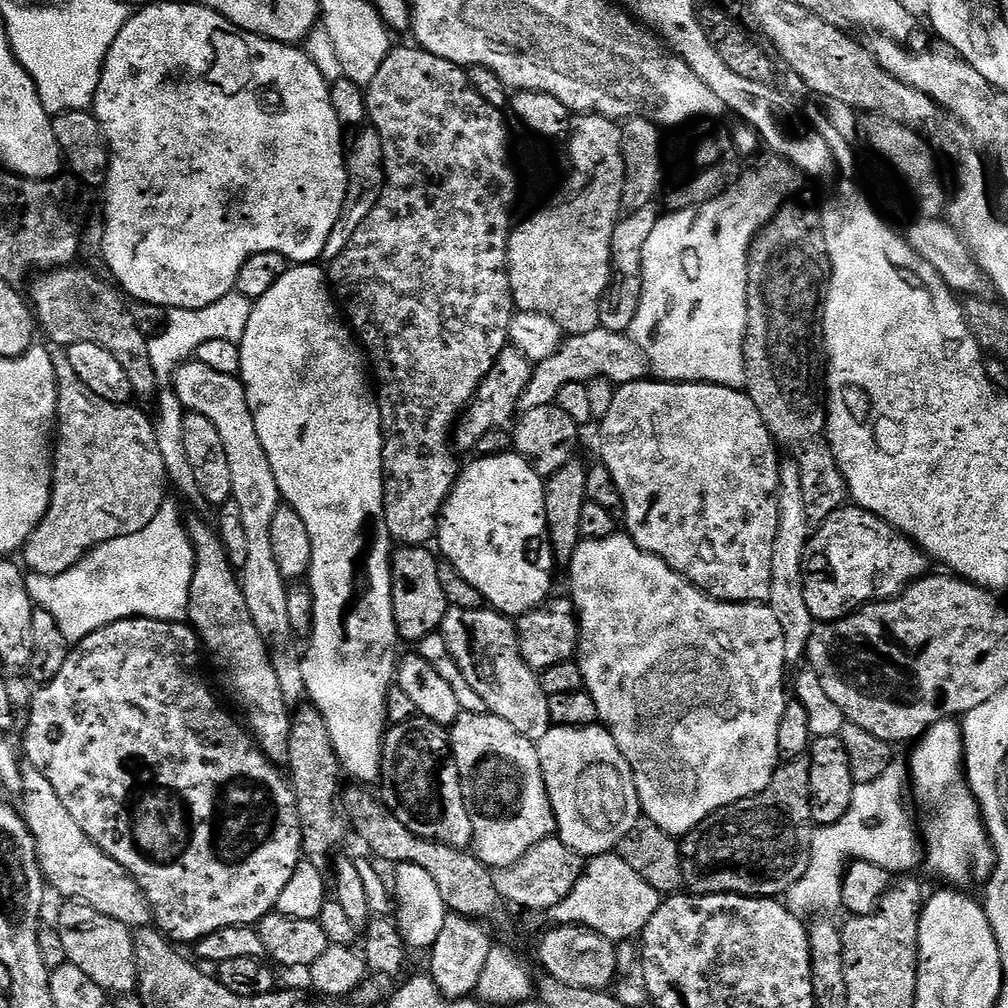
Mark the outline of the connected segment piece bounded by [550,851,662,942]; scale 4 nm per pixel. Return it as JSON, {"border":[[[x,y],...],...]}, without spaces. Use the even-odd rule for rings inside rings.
{"border":[[[611,851],[605,856],[593,856],[585,863],[584,873],[578,878],[574,890],[570,890],[570,894],[566,894],[566,898],[562,898],[558,906],[550,909],[551,923],[556,926],[589,928],[605,936],[607,940],[628,942],[639,937],[646,922],[654,918],[654,910],[658,910],[661,899],[661,893],[656,892],[654,886],[647,884],[637,872],[630,870],[630,866],[626,866],[626,862],[622,862],[622,858],[615,851]]]}

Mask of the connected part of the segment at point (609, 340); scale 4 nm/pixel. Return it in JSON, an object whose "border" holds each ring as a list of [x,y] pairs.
{"border":[[[598,327],[586,334],[568,336],[559,350],[532,369],[532,377],[520,399],[520,412],[529,412],[538,406],[555,404],[562,386],[587,384],[590,380],[606,379],[613,386],[645,379],[650,369],[642,350],[632,341],[631,335],[611,332]]]}

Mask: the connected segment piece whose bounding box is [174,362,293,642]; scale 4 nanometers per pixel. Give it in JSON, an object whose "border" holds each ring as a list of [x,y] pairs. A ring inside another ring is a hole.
{"border":[[[185,362],[175,374],[174,391],[181,408],[202,414],[202,418],[208,418],[214,424],[219,437],[222,438],[222,446],[226,448],[226,462],[230,462],[230,479],[234,481],[232,499],[238,502],[242,510],[242,526],[246,526],[247,557],[246,566],[242,570],[242,583],[246,606],[250,606],[250,618],[254,618],[254,626],[265,642],[291,637],[293,631],[290,626],[290,614],[286,614],[286,594],[289,585],[278,570],[278,562],[274,562],[274,546],[270,538],[270,526],[274,526],[274,514],[282,507],[282,497],[278,490],[278,482],[274,478],[274,470],[270,470],[270,458],[266,458],[266,450],[262,450],[262,442],[258,442],[258,430],[254,427],[254,416],[250,414],[250,402],[246,398],[244,384],[236,376],[218,374],[218,370],[210,370],[210,366],[205,364]]]}

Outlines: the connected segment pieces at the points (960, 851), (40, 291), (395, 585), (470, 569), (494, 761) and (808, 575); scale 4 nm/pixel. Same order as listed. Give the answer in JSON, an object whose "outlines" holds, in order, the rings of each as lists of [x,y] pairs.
{"outlines":[[[[955,719],[943,720],[935,724],[931,730],[925,732],[919,740],[915,741],[912,752],[912,760],[910,759],[910,784],[916,787],[916,796],[920,799],[922,807],[928,811],[929,820],[922,824],[922,860],[928,868],[940,880],[945,880],[948,886],[964,886],[960,884],[972,884],[975,880],[984,882],[989,879],[990,873],[994,868],[994,851],[992,841],[989,839],[988,831],[985,828],[984,817],[981,816],[980,803],[976,800],[972,789],[968,787],[966,773],[964,771],[964,734],[961,725]]],[[[76,267],[44,270],[37,275],[40,277],[32,284],[30,309],[39,331],[45,332],[56,346],[94,342],[94,346],[110,350],[110,354],[118,358],[122,370],[126,370],[126,378],[130,378],[133,393],[144,400],[150,399],[152,395],[155,397],[158,381],[150,362],[149,337],[144,336],[139,322],[124,305],[125,297],[111,283],[108,285],[102,277],[95,276],[90,269]]],[[[400,546],[393,551],[392,562],[392,605],[396,635],[401,641],[419,642],[437,631],[446,618],[450,607],[446,594],[442,594],[442,582],[438,579],[441,561],[428,546]]],[[[515,450],[501,452],[499,456],[481,456],[473,461],[465,472],[463,469],[457,475],[456,484],[440,512],[435,534],[435,539],[440,540],[438,552],[454,566],[454,570],[458,570],[458,574],[462,574],[462,578],[466,578],[466,582],[470,582],[470,586],[474,586],[474,590],[478,590],[478,594],[484,596],[495,611],[509,618],[519,618],[525,612],[540,607],[553,595],[552,579],[558,572],[544,513],[546,480]]],[[[461,711],[460,716],[450,726],[450,743],[462,782],[462,798],[470,814],[471,851],[488,869],[509,868],[534,846],[538,846],[538,842],[549,839],[555,833],[556,819],[546,794],[546,784],[542,778],[533,740],[518,734],[518,730],[514,730],[510,722],[502,722],[502,718],[491,714],[479,716]]],[[[845,506],[809,535],[804,551],[804,593],[813,621],[841,620],[878,600],[893,600],[929,575],[930,560],[899,530],[859,506]]]]}

